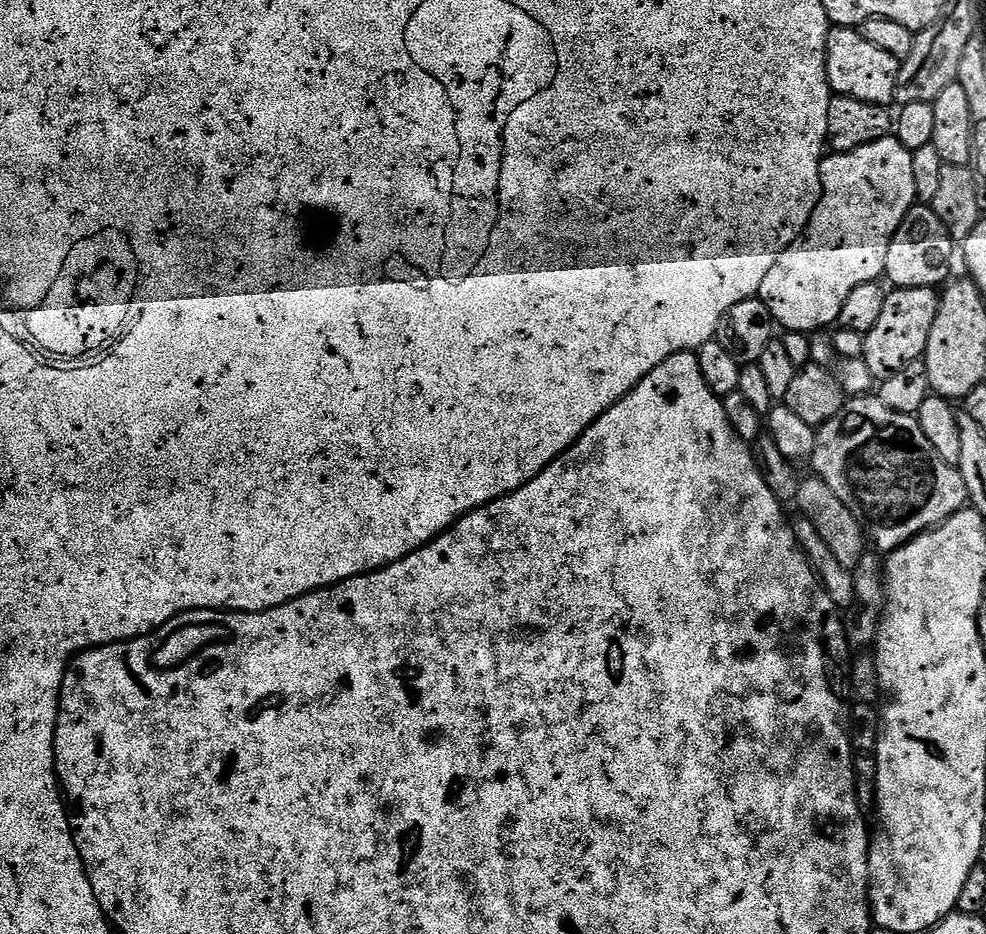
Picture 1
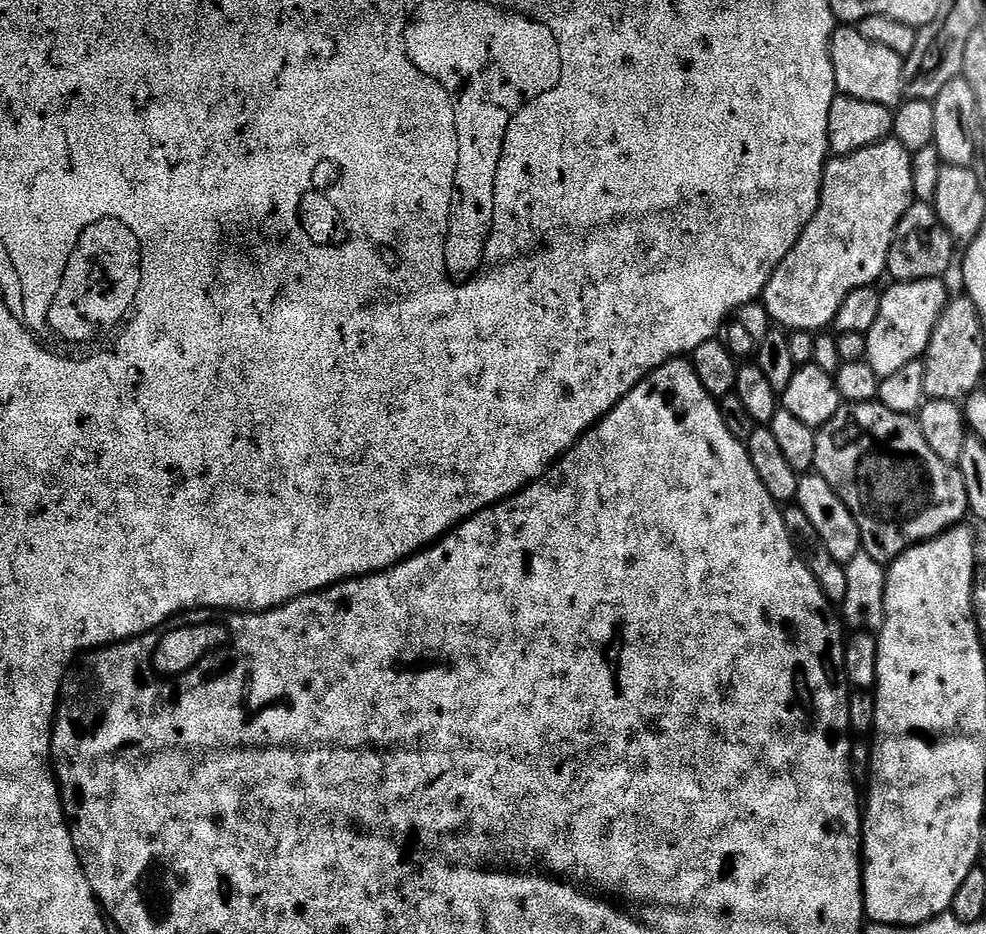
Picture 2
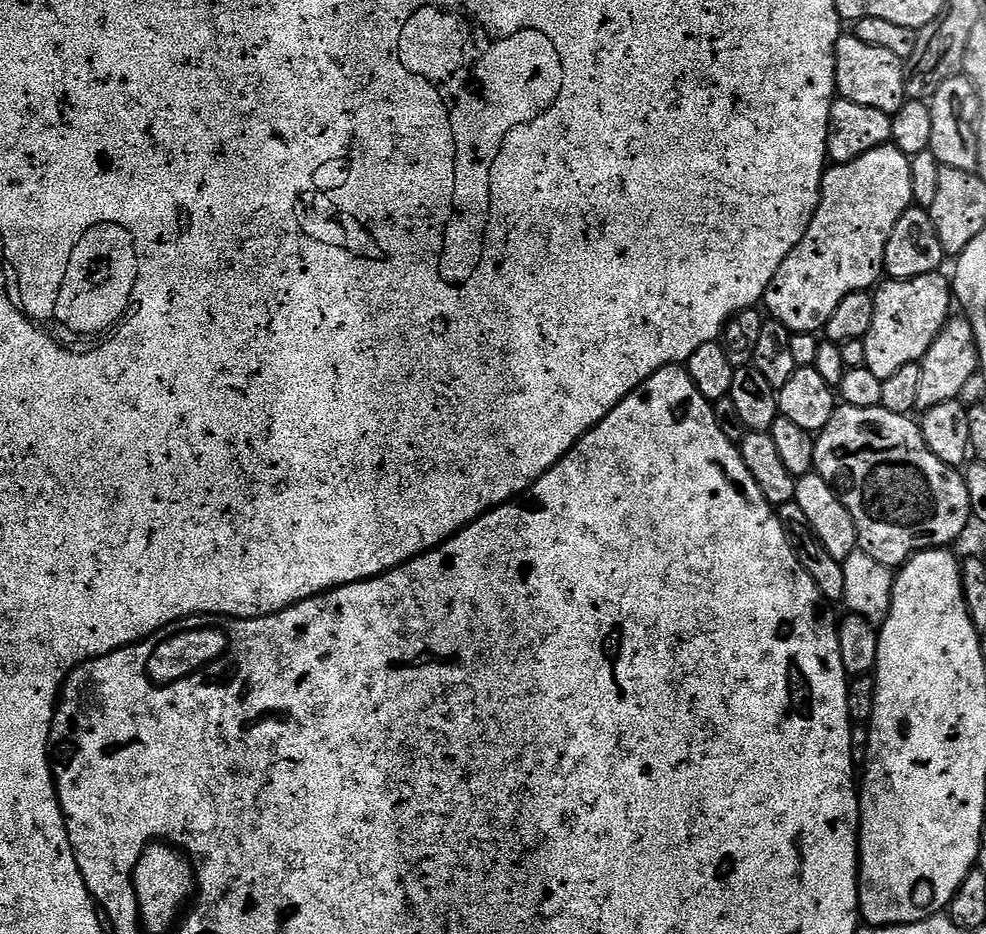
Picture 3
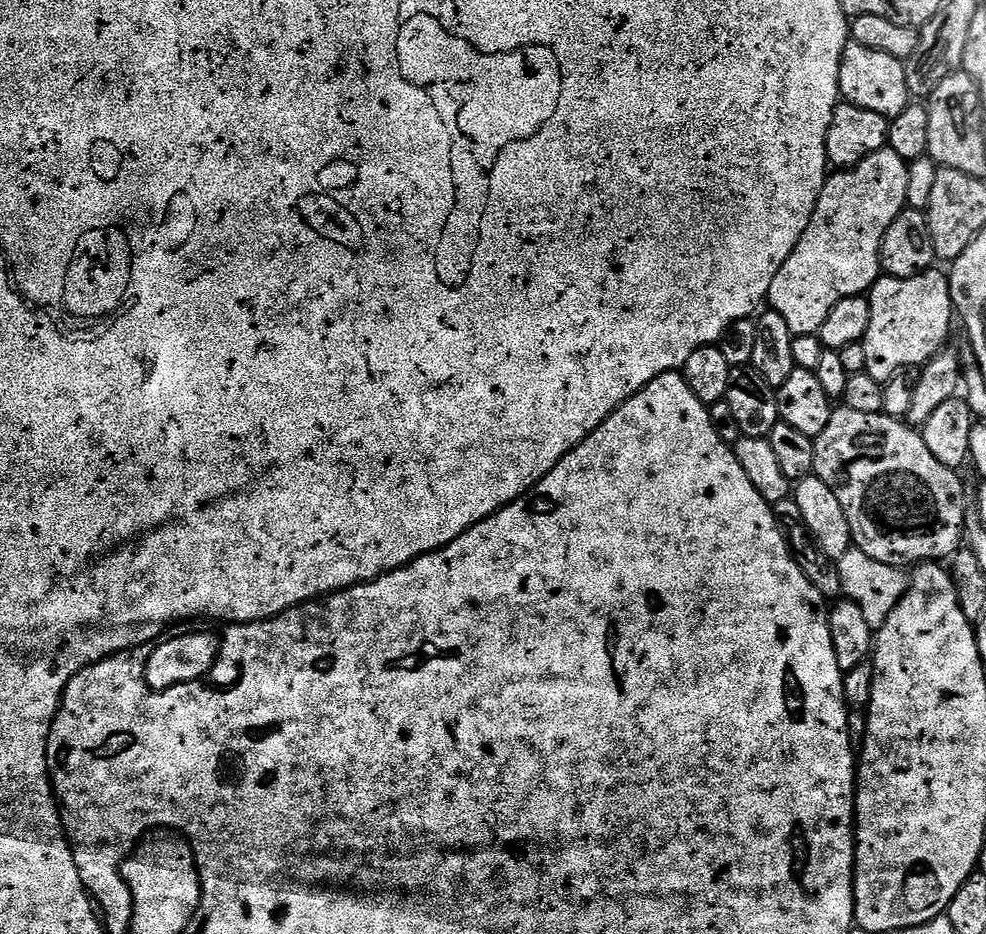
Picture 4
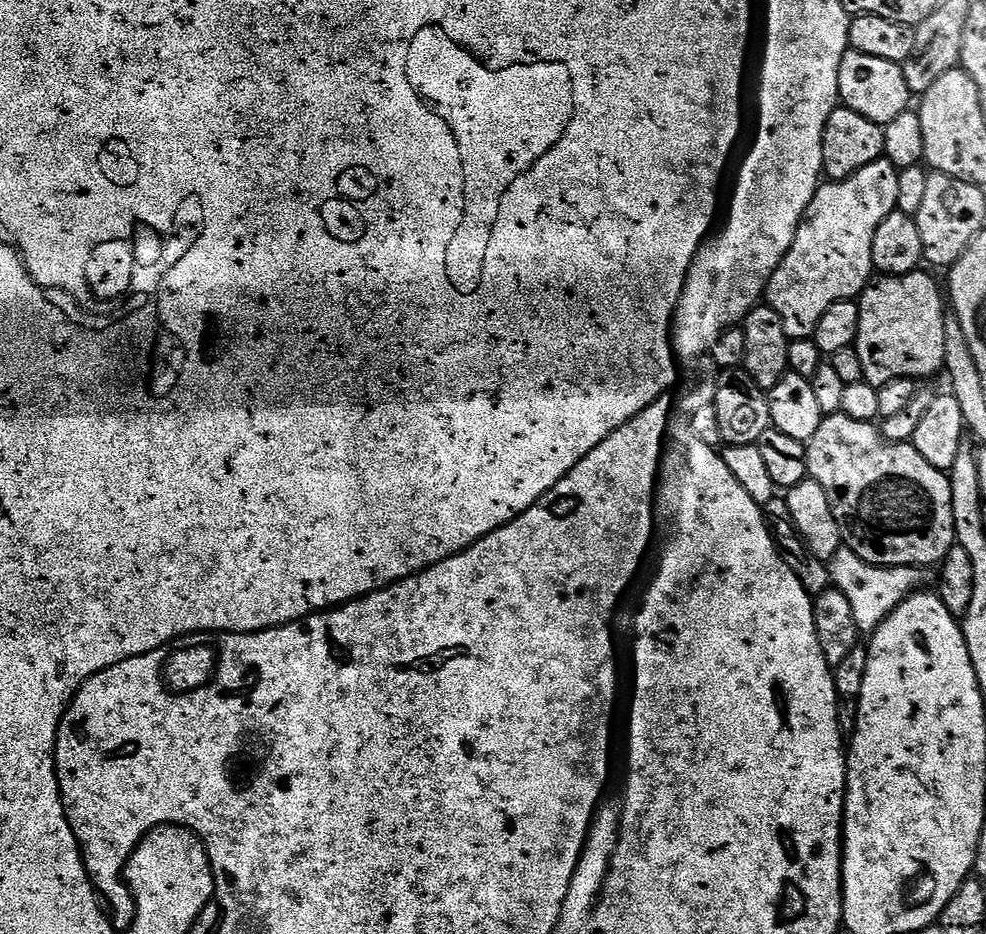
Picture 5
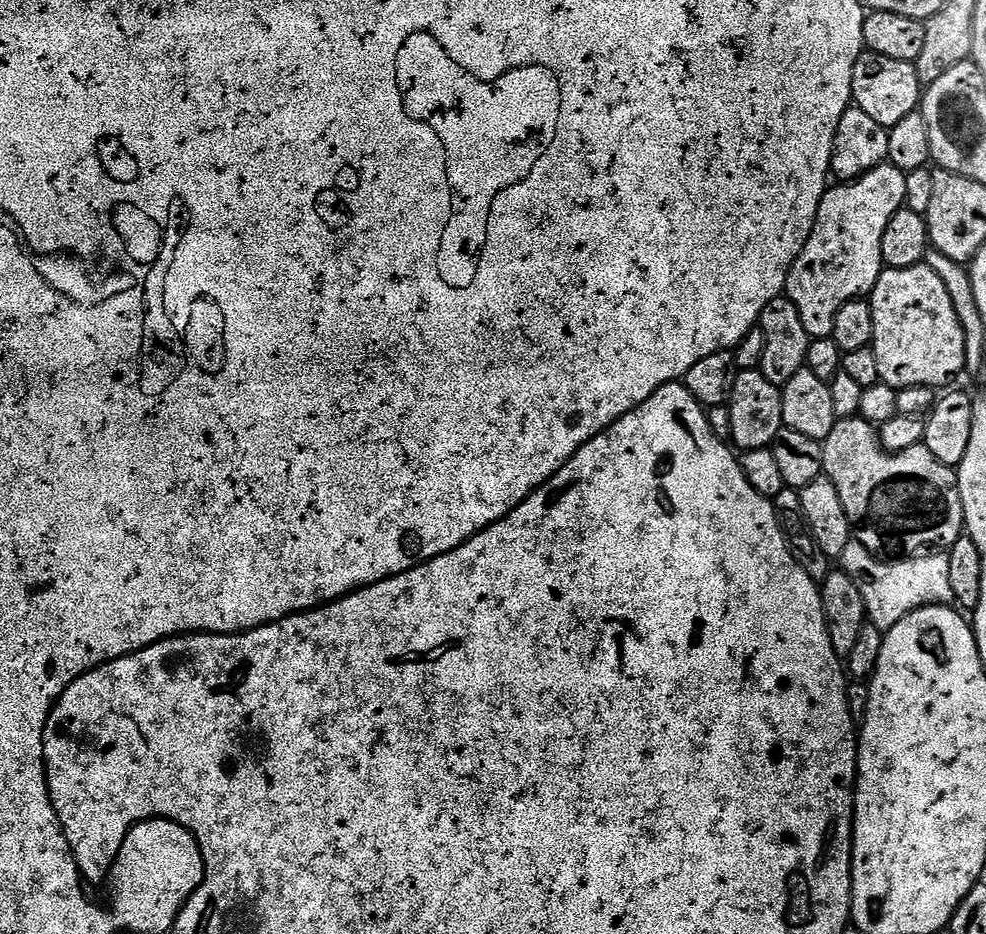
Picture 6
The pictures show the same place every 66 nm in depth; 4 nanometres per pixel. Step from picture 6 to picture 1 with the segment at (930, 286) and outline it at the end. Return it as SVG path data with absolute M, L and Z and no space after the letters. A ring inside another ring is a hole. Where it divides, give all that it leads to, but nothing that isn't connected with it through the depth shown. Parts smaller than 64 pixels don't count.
M893 287L885 295L882 315L874 330L870 330L864 337L864 361L866 366L870 366L870 374L874 374L877 381L885 380L894 374L894 370L902 370L902 366L910 366L910 362L923 357L926 342L930 342L930 326L934 326L939 305L940 298L935 287Z

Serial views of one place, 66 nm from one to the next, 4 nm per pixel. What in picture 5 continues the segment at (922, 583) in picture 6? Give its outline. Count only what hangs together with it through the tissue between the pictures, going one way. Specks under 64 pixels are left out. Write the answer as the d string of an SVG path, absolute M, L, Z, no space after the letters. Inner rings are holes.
M845 546L835 549L831 557L832 584L843 589L855 608L856 620L861 629L875 630L901 602L921 587L919 567L883 568L861 558L859 551Z

